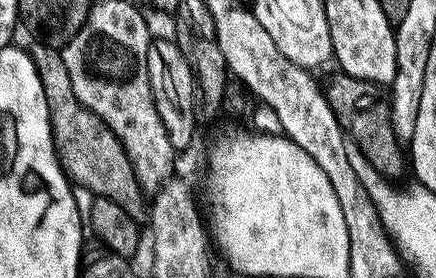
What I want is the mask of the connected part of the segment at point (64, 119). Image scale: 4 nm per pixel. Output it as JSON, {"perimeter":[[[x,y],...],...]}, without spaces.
{"perimeter":[[[30,35],[21,37],[17,41],[18,48],[31,56],[43,80],[47,106],[51,112],[51,132],[55,134],[55,151],[59,154],[59,163],[64,173],[80,190],[88,189],[95,197],[112,200],[136,222],[146,222],[149,217],[149,201],[143,198],[146,197],[145,190],[139,186],[133,163],[129,163],[125,147],[121,147],[121,139],[117,139],[109,126],[96,113],[89,111],[81,99],[77,99],[73,83],[69,83],[69,71],[65,71],[62,52],[49,48]]]}

